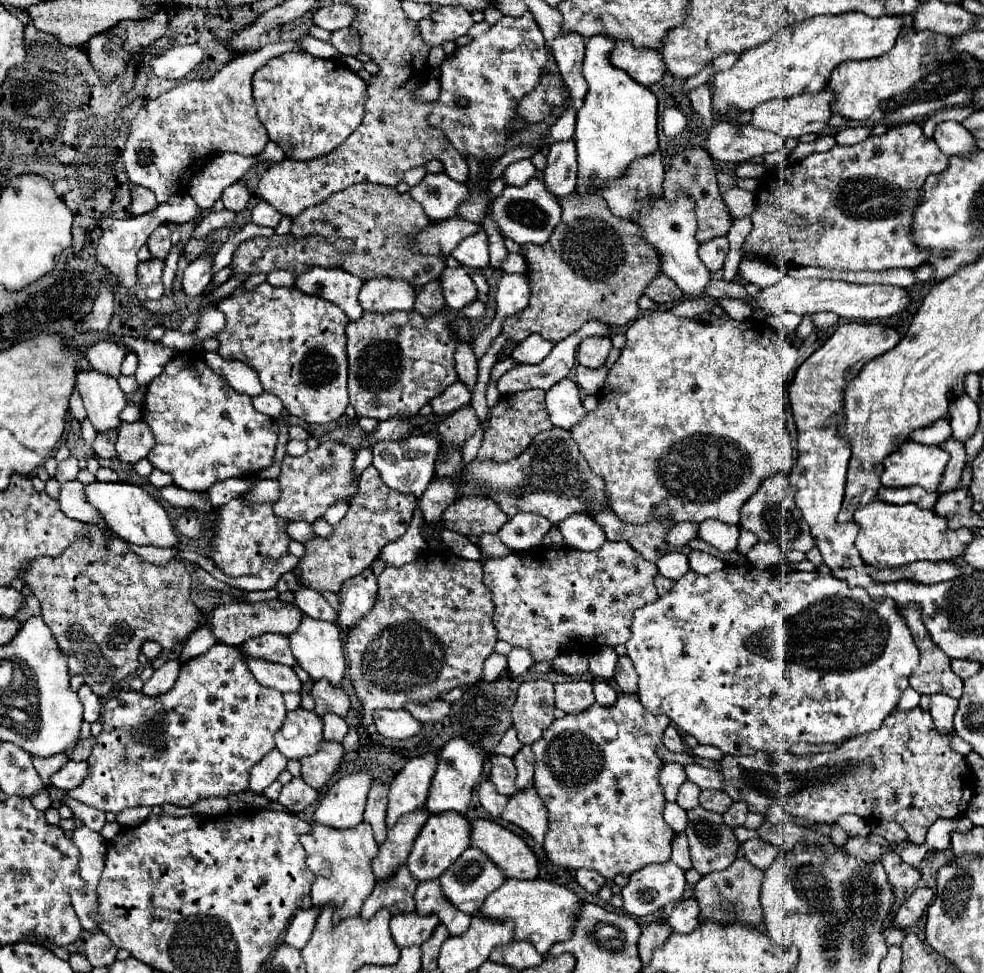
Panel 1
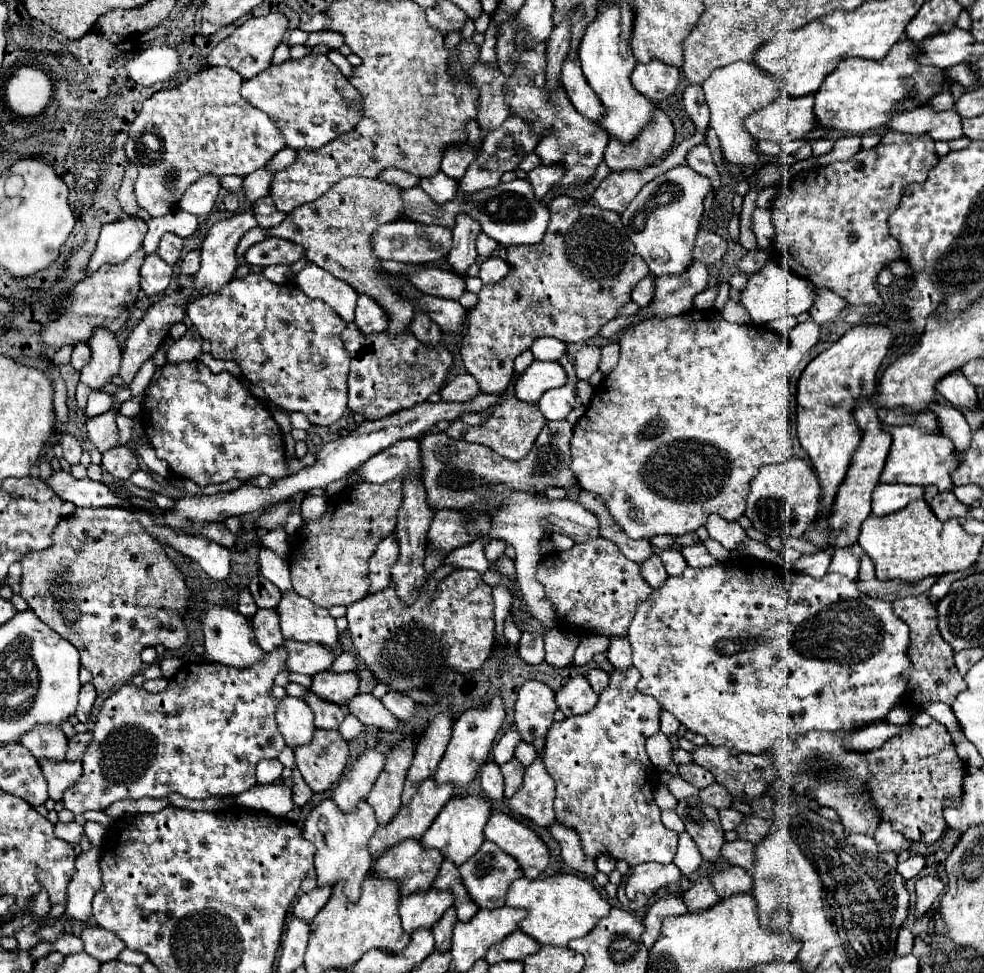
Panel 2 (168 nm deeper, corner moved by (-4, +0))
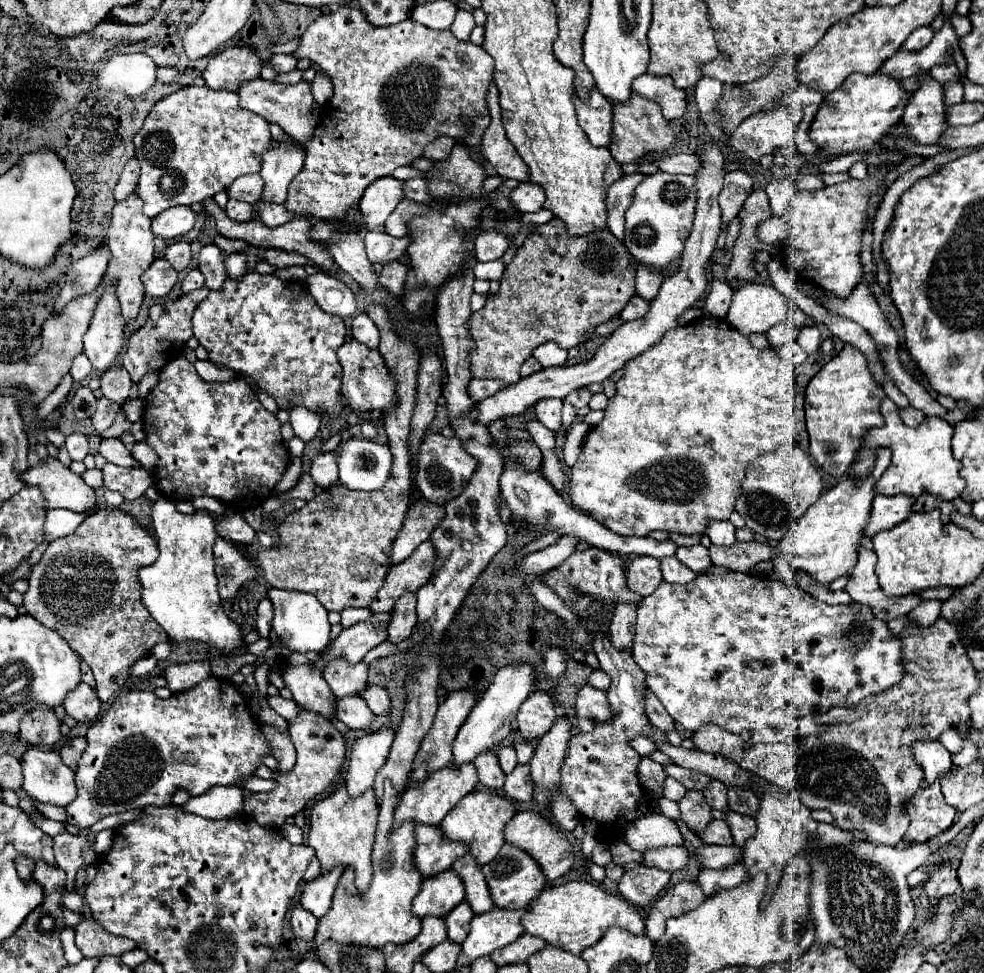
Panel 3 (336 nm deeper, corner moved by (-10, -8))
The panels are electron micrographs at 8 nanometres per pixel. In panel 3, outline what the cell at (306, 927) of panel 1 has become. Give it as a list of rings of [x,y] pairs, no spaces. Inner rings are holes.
[[[335,865],[329,873],[317,875],[313,881],[307,881],[301,893],[301,905],[315,913],[315,917],[323,917],[333,901],[333,891],[337,887],[337,881],[343,873],[343,865]]]

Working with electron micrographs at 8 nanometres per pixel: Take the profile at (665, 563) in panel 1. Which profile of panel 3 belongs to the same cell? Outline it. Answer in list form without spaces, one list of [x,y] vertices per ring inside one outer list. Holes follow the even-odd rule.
[[[663,557],[661,573],[663,573],[663,581],[667,583],[687,583],[695,577],[695,573],[691,573],[677,557]]]

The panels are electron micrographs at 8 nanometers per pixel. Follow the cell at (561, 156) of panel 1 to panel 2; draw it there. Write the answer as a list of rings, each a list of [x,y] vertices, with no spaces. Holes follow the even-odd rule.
[[[561,163],[555,165],[539,165],[529,173],[529,181],[533,185],[533,191],[539,199],[543,199],[555,185],[561,183],[565,175],[565,167],[561,167]]]

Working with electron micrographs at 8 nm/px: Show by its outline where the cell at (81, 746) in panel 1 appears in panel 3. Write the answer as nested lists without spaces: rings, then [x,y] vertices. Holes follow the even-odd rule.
[[[71,737],[71,739],[59,749],[61,759],[63,759],[63,763],[65,763],[69,769],[75,769],[77,761],[79,761],[83,749],[85,749],[85,745],[87,745],[85,737]]]

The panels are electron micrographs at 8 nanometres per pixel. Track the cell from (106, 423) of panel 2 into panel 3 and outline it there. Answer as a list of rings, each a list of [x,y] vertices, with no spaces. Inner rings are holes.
[[[105,397],[97,399],[97,409],[95,409],[95,413],[91,415],[93,427],[95,427],[99,433],[103,433],[103,431],[113,423],[113,419],[115,419],[115,415],[117,415],[117,409],[119,409],[117,403],[113,403],[113,401],[105,399]]]

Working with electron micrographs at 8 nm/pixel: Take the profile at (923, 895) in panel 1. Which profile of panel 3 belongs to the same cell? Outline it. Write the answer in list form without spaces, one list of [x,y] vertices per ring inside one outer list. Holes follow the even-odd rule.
[[[941,865],[937,867],[931,877],[925,883],[925,891],[929,895],[929,899],[941,899],[947,895],[953,895],[957,891],[961,891],[959,879],[957,879],[957,869],[951,865]]]

